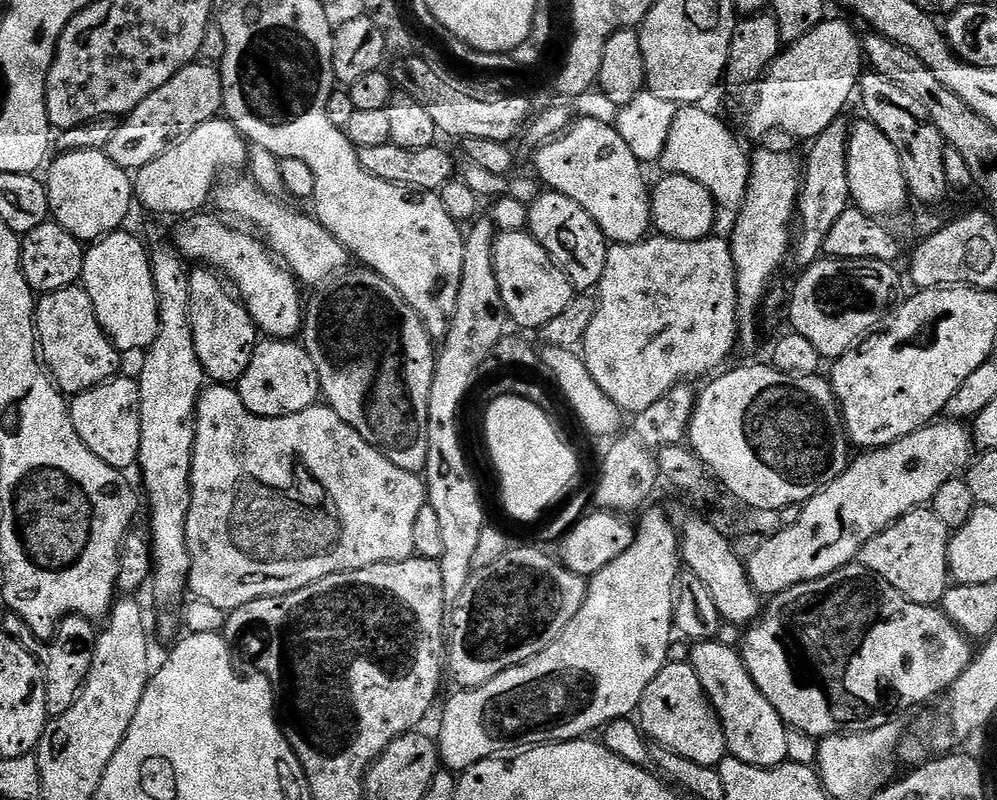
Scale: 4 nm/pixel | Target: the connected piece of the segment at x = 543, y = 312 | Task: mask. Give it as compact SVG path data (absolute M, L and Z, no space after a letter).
M527 231L501 232L494 246L494 274L498 274L498 290L502 290L502 302L508 319L517 329L543 328L550 318L558 318L566 306L570 306L574 289L568 275L552 261L550 254Z

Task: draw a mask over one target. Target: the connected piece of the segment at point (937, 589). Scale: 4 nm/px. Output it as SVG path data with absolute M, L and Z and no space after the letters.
M931 507L915 508L907 512L900 520L894 520L888 527L878 532L870 542L864 544L858 560L864 567L869 568L876 576L881 576L894 590L901 592L904 597L915 604L936 606L943 601L944 592L950 586L950 573L948 570L948 542L950 529L942 526L938 518L934 518Z

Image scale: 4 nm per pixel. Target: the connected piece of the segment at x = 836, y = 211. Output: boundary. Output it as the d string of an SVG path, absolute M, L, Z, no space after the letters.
M841 118L830 122L822 134L807 145L808 161L802 164L802 183L800 200L796 203L794 221L794 239L790 249L791 263L803 270L821 259L826 242L826 234L834 227L834 222L842 218L844 211L850 207L850 178L848 177L848 133L850 124Z

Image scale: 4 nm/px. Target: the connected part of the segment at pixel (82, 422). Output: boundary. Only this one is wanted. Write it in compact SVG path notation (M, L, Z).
M117 374L104 384L94 386L85 392L77 392L71 397L68 413L78 430L78 438L90 450L98 454L102 462L111 468L128 470L140 459L142 442L142 422L140 421L140 386L135 379L125 374Z

